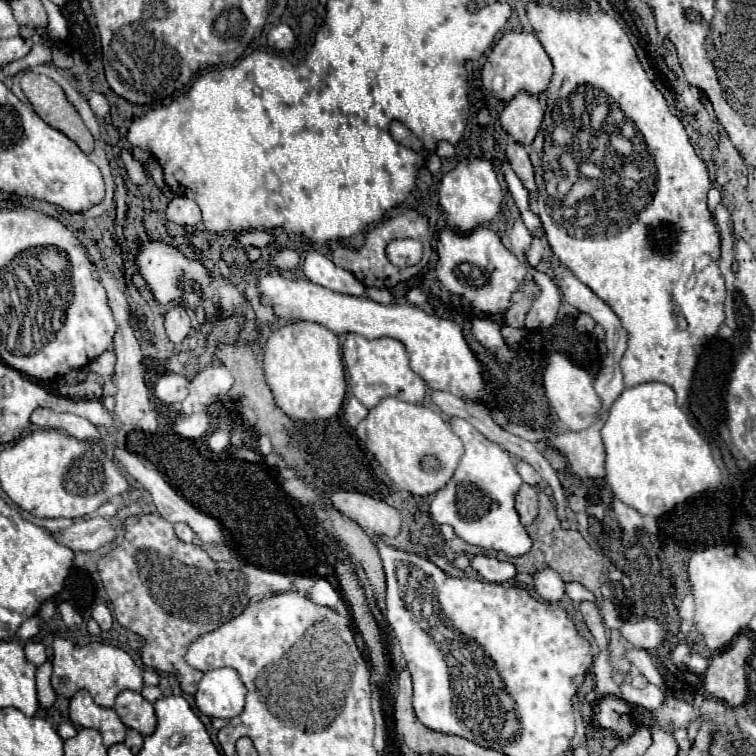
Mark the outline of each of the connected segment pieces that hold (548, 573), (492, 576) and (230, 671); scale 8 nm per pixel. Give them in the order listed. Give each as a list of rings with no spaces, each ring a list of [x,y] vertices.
[[[550,566],[538,570],[532,574],[534,578],[534,588],[536,592],[548,600],[548,602],[558,602],[564,596],[564,580],[554,572]]]
[[[474,556],[472,558],[472,568],[488,582],[506,582],[516,576],[516,568],[510,562],[502,562],[492,556]]]
[[[216,668],[204,674],[194,700],[202,714],[230,720],[244,708],[246,686],[234,668]]]

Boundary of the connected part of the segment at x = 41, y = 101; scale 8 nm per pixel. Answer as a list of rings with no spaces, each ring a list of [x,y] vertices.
[[[26,70],[20,78],[20,86],[34,112],[46,124],[74,140],[84,154],[90,154],[94,150],[92,134],[84,126],[78,112],[72,108],[72,104],[66,100],[62,88],[52,78]]]

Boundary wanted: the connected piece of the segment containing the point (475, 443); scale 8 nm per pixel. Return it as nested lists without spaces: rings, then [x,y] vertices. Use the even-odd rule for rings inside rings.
[[[452,416],[450,426],[464,442],[466,452],[450,482],[432,498],[432,520],[436,524],[450,524],[454,532],[468,544],[504,552],[508,556],[526,554],[532,542],[514,510],[514,496],[522,484],[522,478],[518,476],[510,454],[496,442],[482,436],[470,422],[462,418]]]

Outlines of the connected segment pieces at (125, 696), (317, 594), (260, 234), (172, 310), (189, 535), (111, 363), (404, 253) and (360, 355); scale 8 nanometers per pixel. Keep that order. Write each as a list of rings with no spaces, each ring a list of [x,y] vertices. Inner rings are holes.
[[[122,690],[116,698],[114,710],[122,718],[122,722],[128,728],[138,730],[142,736],[152,734],[156,728],[156,716],[154,716],[154,706],[140,694],[132,690]]]
[[[320,578],[318,582],[316,582],[316,586],[306,594],[312,602],[316,602],[316,604],[322,604],[322,606],[336,606],[336,602],[340,602],[340,596],[338,596],[338,592],[334,590],[334,586],[326,580],[326,578]]]
[[[250,230],[250,232],[242,232],[242,234],[238,236],[238,240],[240,240],[240,244],[242,244],[244,248],[248,248],[248,246],[268,248],[268,246],[272,246],[272,244],[276,242],[274,234],[272,234],[272,232],[266,232],[266,230]]]
[[[174,304],[166,310],[164,328],[166,328],[166,334],[168,334],[170,342],[176,344],[176,346],[182,344],[182,340],[192,332],[190,316],[188,316],[186,308],[182,308],[182,304]]]
[[[174,524],[174,532],[176,532],[176,536],[178,536],[178,540],[182,540],[182,542],[186,542],[186,544],[192,544],[194,540],[196,540],[196,536],[194,536],[194,532],[186,526],[186,524]]]
[[[112,350],[104,352],[102,356],[98,356],[90,362],[90,370],[98,372],[98,374],[104,374],[104,376],[112,376],[114,366],[116,366],[116,352],[112,352]]]
[[[394,240],[388,244],[388,258],[396,266],[412,266],[422,258],[422,244],[416,240]]]
[[[348,334],[342,344],[342,356],[346,362],[346,370],[350,374],[352,394],[366,406],[374,408],[380,398],[396,396],[410,404],[422,404],[426,396],[424,380],[410,370],[408,354],[402,342],[394,338],[376,338],[368,340],[360,334]]]

